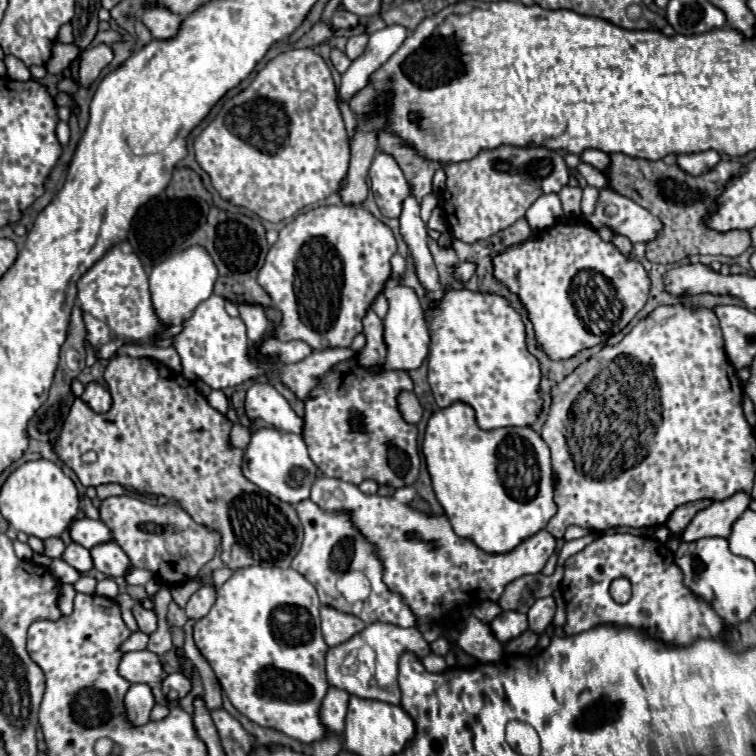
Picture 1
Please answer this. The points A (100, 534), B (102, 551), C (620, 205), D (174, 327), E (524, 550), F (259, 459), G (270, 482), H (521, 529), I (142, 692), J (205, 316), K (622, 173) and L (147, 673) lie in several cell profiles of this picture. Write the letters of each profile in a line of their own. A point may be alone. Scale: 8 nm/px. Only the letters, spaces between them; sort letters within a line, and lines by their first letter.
A
B
C
D
E
F G
H
I
J
K
L

